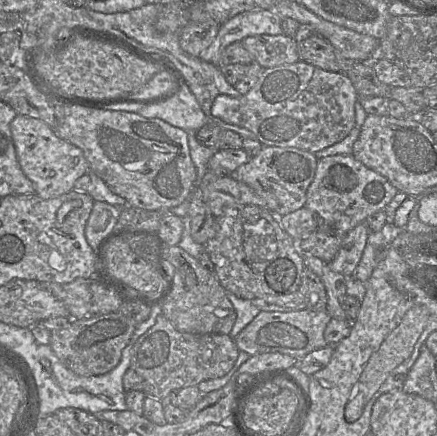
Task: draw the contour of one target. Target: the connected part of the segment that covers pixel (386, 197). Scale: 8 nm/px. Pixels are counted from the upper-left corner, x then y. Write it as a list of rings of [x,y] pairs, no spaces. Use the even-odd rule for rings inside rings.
[[[352,155],[318,159],[314,178],[307,188],[305,207],[316,219],[316,230],[343,236],[377,211],[384,210],[398,190],[381,174],[366,167]]]

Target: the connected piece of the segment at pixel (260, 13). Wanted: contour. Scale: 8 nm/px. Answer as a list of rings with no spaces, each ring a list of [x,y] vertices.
[[[273,9],[240,12],[220,25],[215,39],[199,57],[216,64],[223,50],[231,43],[242,41],[249,36],[282,34],[281,18]]]

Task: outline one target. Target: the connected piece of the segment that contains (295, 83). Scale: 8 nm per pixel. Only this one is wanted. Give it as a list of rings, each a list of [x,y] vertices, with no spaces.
[[[298,60],[295,63],[282,64],[264,69],[256,84],[244,95],[240,95],[236,98],[228,95],[217,96],[213,102],[211,111],[215,117],[222,121],[246,128],[253,132],[263,146],[294,147],[310,153],[316,153],[326,147],[340,142],[350,133],[355,126],[354,106],[357,100],[359,100],[358,93],[356,92],[351,80],[344,73],[326,71],[305,61]]]

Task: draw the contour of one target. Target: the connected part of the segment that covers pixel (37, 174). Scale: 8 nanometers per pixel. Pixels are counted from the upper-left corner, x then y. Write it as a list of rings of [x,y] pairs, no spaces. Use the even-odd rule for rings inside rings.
[[[17,114],[10,123],[10,130],[19,165],[34,184],[35,193],[42,199],[70,192],[75,182],[90,172],[82,149],[58,137],[42,120]]]

